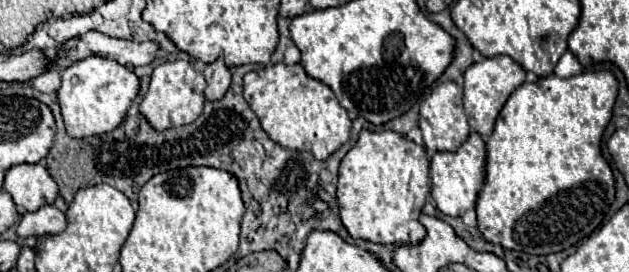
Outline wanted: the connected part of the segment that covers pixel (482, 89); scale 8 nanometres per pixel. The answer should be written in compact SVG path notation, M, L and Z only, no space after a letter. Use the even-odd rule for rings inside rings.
M493 56L477 64L471 64L465 70L465 98L463 98L469 126L477 130L483 138L487 138L493 132L495 118L499 116L503 104L507 102L511 92L519 88L523 82L525 82L525 70L517 62L513 62L509 56Z

